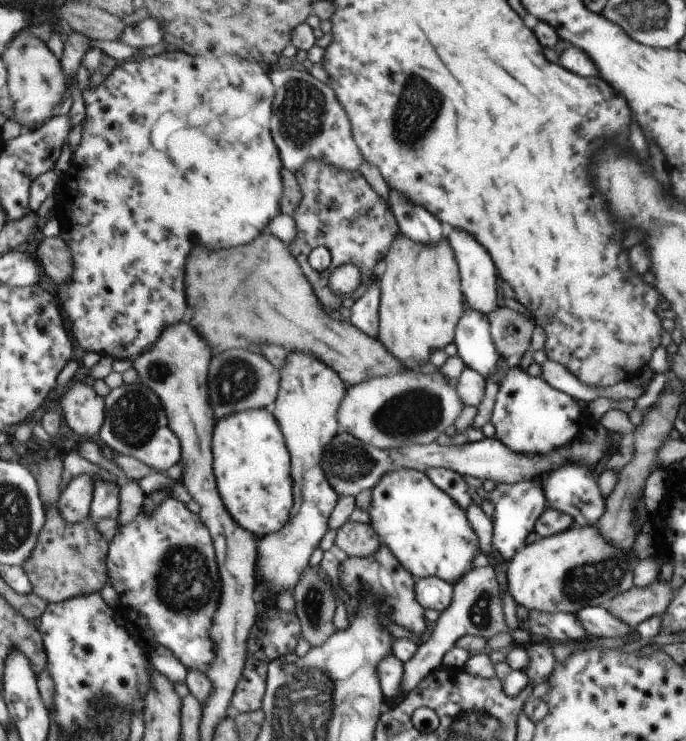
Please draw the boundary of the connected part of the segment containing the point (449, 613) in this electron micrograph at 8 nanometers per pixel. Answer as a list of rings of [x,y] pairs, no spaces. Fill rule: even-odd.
[[[491,565],[472,568],[453,584],[453,592],[449,606],[438,613],[437,620],[433,624],[433,630],[428,639],[425,639],[417,646],[414,655],[409,658],[402,666],[403,676],[401,678],[401,698],[397,698],[397,702],[401,702],[408,692],[411,692],[422,678],[425,678],[429,672],[435,670],[441,665],[443,655],[455,645],[455,640],[463,635],[471,635],[479,638],[488,639],[495,634],[505,632],[509,636],[513,636],[513,640],[526,646],[529,640],[529,633],[523,629],[510,629],[503,620],[502,602],[499,599],[499,588],[497,588],[497,580],[495,580],[495,572]]]

